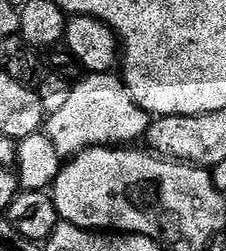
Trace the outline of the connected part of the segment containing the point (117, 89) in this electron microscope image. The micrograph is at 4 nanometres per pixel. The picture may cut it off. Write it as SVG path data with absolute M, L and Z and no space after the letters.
M119 74L83 76L75 80L70 89L70 98L64 102L60 112L47 116L42 132L57 149L61 160L82 153L87 147L107 147L109 145L132 145L135 139L143 140L148 134L150 116L147 111L130 97L123 78Z

